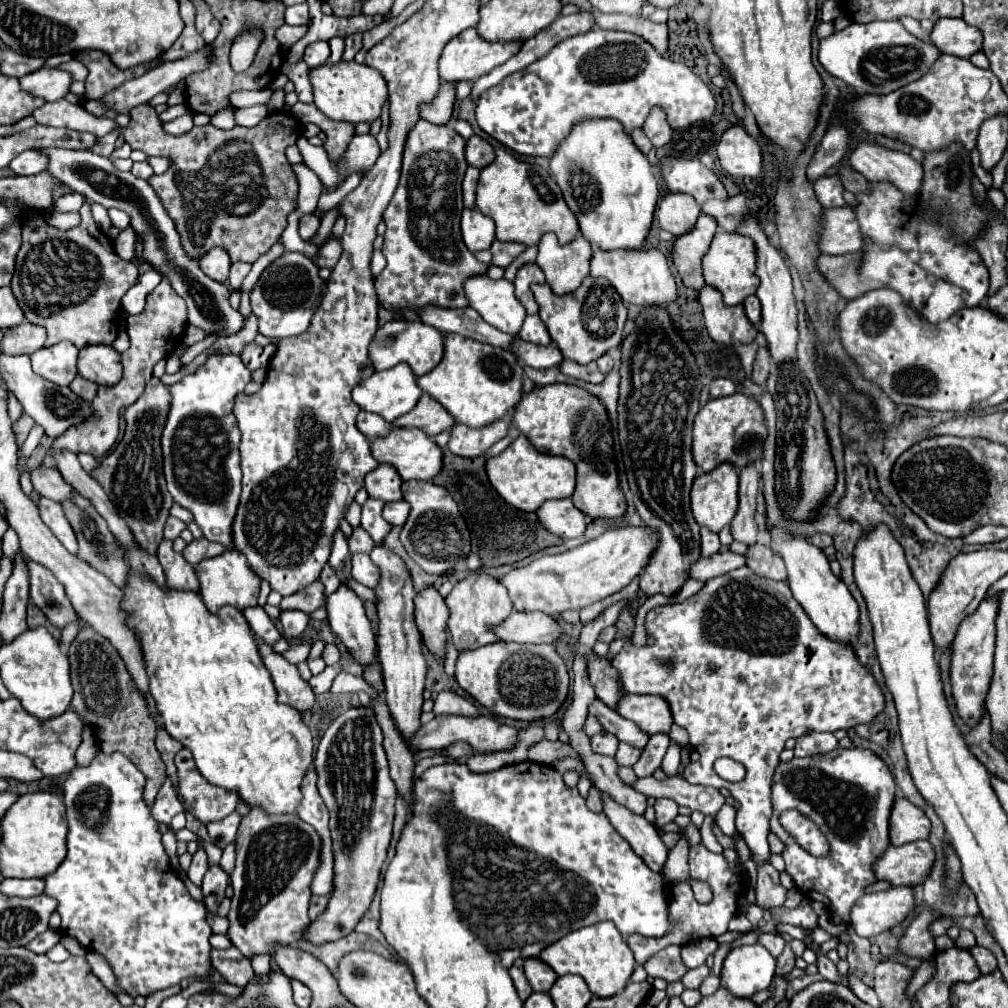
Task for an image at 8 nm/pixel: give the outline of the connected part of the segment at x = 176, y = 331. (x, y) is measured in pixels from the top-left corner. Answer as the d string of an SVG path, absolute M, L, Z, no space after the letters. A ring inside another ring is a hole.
M162 278L162 282L154 288L154 292L148 294L146 298L146 308L140 316L128 316L128 336L130 336L130 348L122 354L122 366L124 366L124 376L116 386L100 386L96 398L92 400L92 414L82 420L78 426L68 428L62 436L58 436L52 444L52 450L58 448L68 448L72 452L88 452L96 458L102 458L110 452L110 448L116 442L118 436L118 418L120 418L120 408L130 406L142 396L142 390L146 382L152 378L152 368L160 358L170 356L184 338L186 330L186 304L184 298L180 298L170 282Z

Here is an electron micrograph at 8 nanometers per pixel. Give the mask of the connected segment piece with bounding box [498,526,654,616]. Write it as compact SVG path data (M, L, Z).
M646 526L614 528L614 530L604 532L600 538L590 540L590 542L586 542L574 550L568 550L564 554L540 556L534 562L530 562L528 566L522 566L522 568L516 568L516 570L504 574L502 578L498 578L498 582L508 588L516 610L520 610L520 612L538 610L548 616L558 616L564 610L582 610L584 606L590 606L590 604L594 604L614 592L620 592L632 578L642 574L642 570L646 568L646 562L650 560L652 548L654 548L654 534L650 534L650 530L646 530Z

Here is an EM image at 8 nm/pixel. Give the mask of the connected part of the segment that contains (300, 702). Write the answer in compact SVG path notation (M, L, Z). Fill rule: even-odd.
M258 642L258 648L264 664L272 674L272 682L278 692L278 702L288 704L298 712L308 712L314 706L316 696L308 686L308 682L300 678L298 668L288 660L284 660L280 654L276 654L272 646L268 646L266 642Z

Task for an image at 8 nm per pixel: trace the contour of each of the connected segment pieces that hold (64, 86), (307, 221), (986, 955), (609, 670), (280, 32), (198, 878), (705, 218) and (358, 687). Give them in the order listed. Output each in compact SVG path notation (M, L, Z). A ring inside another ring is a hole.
M46 66L20 78L22 90L40 96L46 102L56 102L64 98L70 90L70 84L72 84L70 72L64 72L60 68L46 68Z
M304 214L304 216L300 218L300 222L298 222L298 232L300 232L302 240L310 240L310 238L316 234L318 226L320 226L320 218L318 218L318 216L314 216L314 214Z
M974 946L970 952L974 954L974 958L976 958L978 968L980 968L982 974L990 974L990 972L994 972L998 968L996 966L996 958L994 958L994 954L990 950L986 950L982 946Z
M592 654L588 658L588 674L590 674L590 682L596 690L596 696L602 698L602 702L606 702L606 706L614 708L614 702L618 702L618 698L624 694L618 688L618 676L614 674L614 668L610 666L610 662L606 658L598 658L596 654Z
M284 24L276 30L276 40L280 42L280 46L284 50L290 50L304 34L306 34L306 26L288 26L288 24Z
M200 846L198 852L196 852L194 858L192 858L192 866L188 868L188 876L190 876L192 884L200 886L200 884L202 884L202 878L204 878L204 874L206 874L206 870L208 870L208 856L206 856L206 852L204 852L202 846Z
M700 214L694 230L676 238L674 242L672 262L688 288L700 290L702 286L706 286L702 276L702 256L708 252L716 230L718 224L714 222L714 218L710 218L708 214Z
M340 672L334 682L330 692L334 694L348 694L348 692L368 692L374 698L374 690L370 690L370 686L366 686L366 682L358 676L352 676L348 672Z

